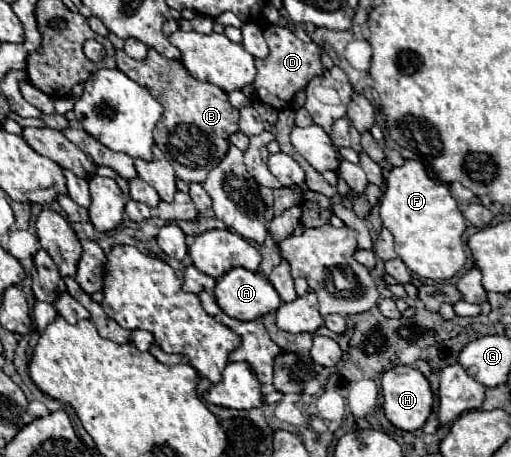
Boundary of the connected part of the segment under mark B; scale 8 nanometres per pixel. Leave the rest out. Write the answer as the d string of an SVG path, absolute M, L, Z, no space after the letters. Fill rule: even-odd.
M153 48L143 62L129 58L123 50L117 50L115 58L121 72L147 88L151 96L163 104L165 112L155 126L155 144L165 158L169 158L175 176L187 184L203 182L209 170L217 168L221 158L225 158L229 150L229 136L239 130L239 110L229 104L227 92L215 84L195 80L185 66L181 66L181 62L167 60Z

